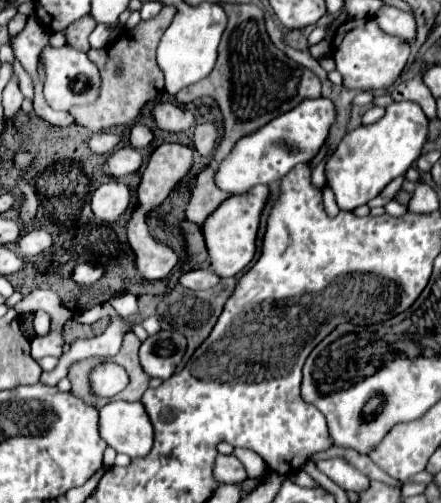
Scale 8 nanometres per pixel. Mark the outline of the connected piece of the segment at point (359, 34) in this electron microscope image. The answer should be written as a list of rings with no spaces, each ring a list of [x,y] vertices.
[[[373,18],[349,20],[341,24],[331,42],[333,60],[343,76],[343,86],[349,90],[387,90],[401,76],[409,60],[409,42],[391,34],[385,34]]]

